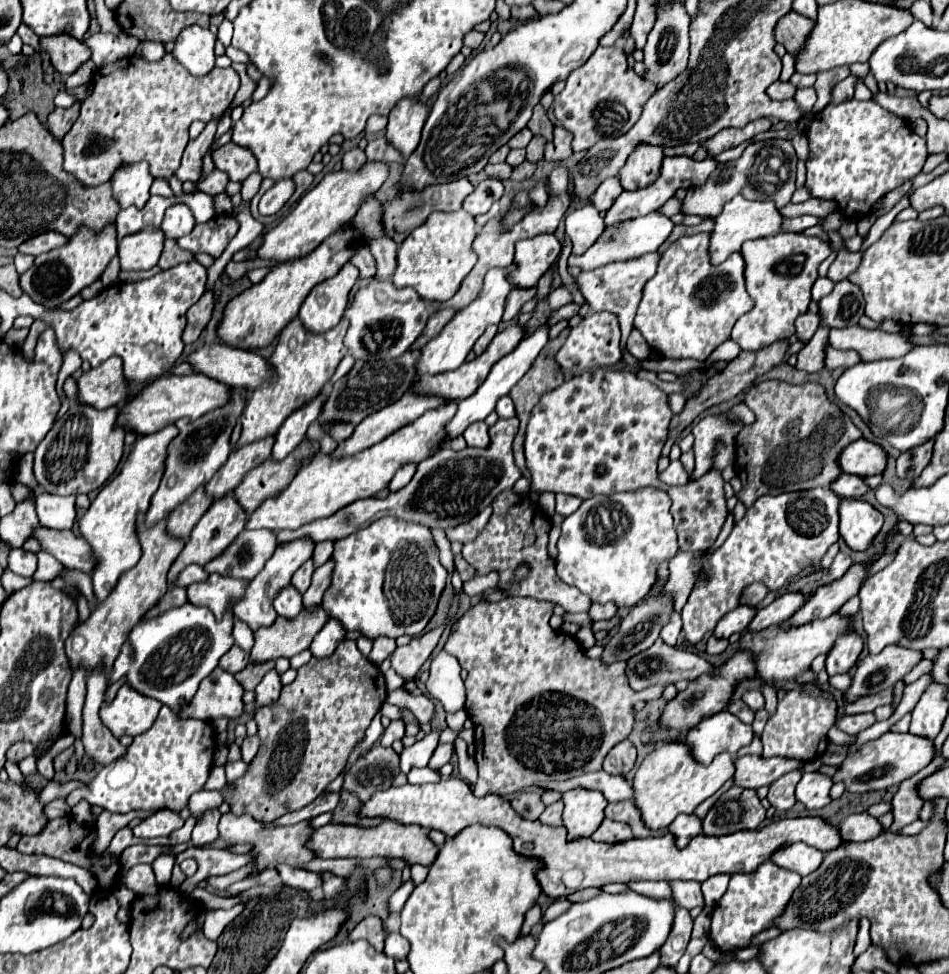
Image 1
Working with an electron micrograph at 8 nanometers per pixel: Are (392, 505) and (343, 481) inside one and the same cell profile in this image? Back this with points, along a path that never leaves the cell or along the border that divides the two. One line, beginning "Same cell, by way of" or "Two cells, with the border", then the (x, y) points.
Two cells, with the border (280, 530), (299, 529), (318, 519), (331, 517), (344, 507), (350, 506), (354, 501), (375, 497)

